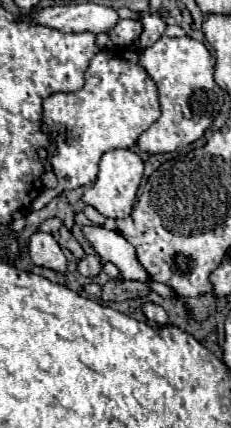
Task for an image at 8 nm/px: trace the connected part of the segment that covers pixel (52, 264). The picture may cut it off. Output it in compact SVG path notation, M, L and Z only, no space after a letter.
M41 231L33 233L29 241L29 257L39 267L47 267L57 273L67 271L67 259L51 233L41 233Z

